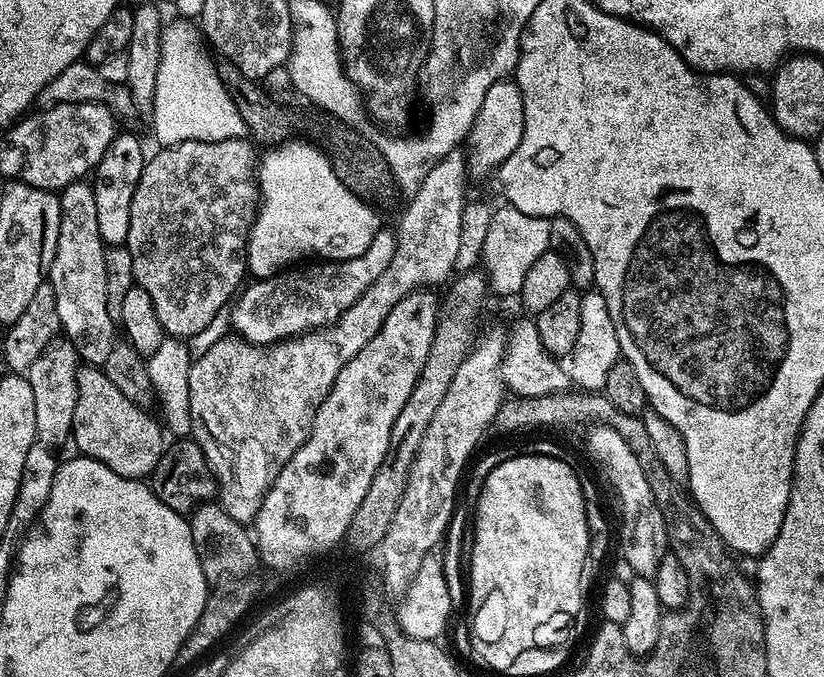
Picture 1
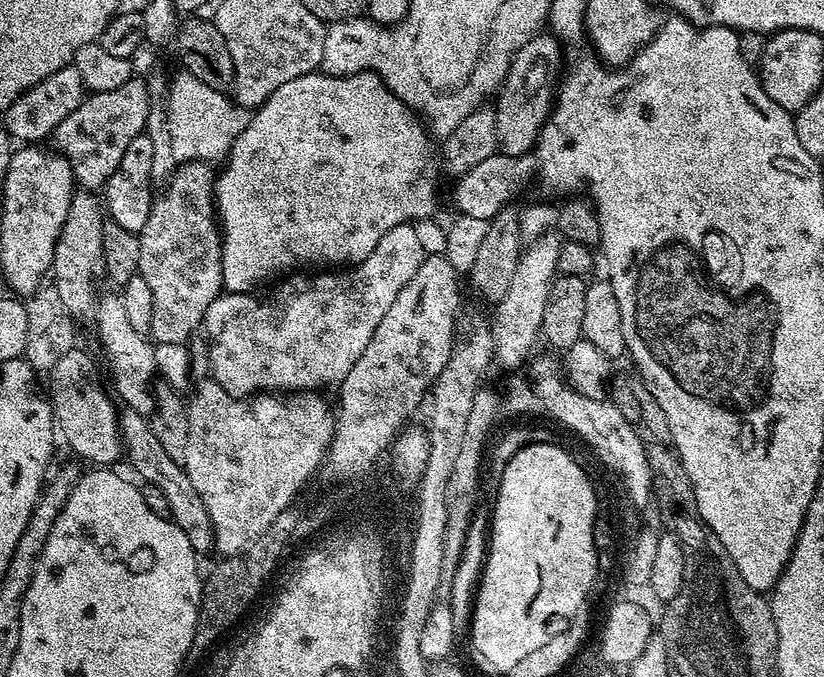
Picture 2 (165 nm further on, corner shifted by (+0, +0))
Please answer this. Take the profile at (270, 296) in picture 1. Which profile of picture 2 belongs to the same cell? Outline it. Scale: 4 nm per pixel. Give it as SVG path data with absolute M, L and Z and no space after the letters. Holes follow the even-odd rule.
M411 223L394 226L394 230L386 230L386 234L382 234L382 238L378 238L378 242L374 246L374 254L368 255L359 264L349 267L347 270L320 270L312 274L316 276L292 274L300 276L292 276L289 280L281 279L279 281L281 284L269 296L256 297L256 294L252 292L224 292L218 298L214 298L214 302L210 302L210 310L206 310L204 315L204 324L208 326L212 324L212 336L210 335L211 379L223 386L232 396L241 398L252 398L257 394L295 394L324 390L320 388L335 389L343 383L346 374L350 374L354 362L358 362L358 358L362 358L362 350L366 350L366 346L370 346L370 338L374 338L374 330L378 330L378 322L382 322L386 310L390 310L394 298L398 298L398 294L402 291L402 286L406 286L406 282L410 282L410 278L414 278L414 274L418 274L418 266L422 266L426 249L424 249L424 240L416 228L419 227L415 223Z

